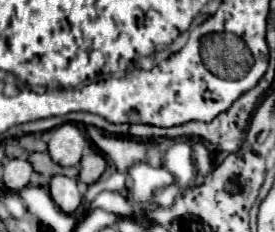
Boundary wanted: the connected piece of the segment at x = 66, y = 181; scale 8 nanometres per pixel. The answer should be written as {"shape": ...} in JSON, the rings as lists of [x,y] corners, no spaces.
{"shape":[[[53,176],[49,188],[51,188],[51,198],[63,212],[73,214],[81,206],[81,192],[75,180],[67,176]]]}

